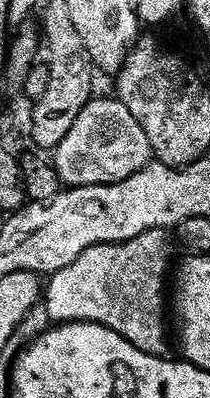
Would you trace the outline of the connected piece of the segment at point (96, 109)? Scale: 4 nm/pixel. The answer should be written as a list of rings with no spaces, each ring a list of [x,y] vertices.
[[[96,96],[82,108],[82,116],[66,132],[66,140],[56,146],[54,165],[61,187],[113,186],[142,172],[153,158],[150,140],[146,140],[146,132],[142,132],[142,124],[134,120],[130,108],[115,97]]]

